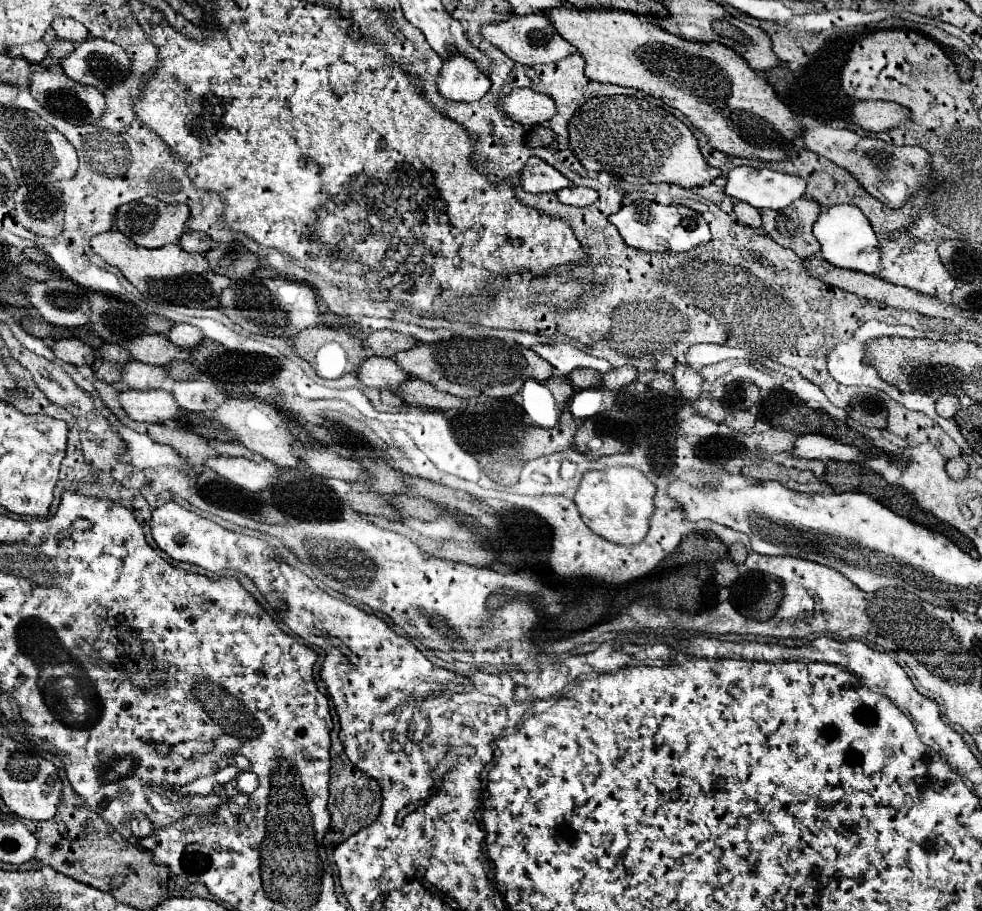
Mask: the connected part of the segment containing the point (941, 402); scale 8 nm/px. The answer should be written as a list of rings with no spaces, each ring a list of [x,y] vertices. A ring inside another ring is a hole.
[[[942,395],[938,401],[936,401],[936,411],[938,411],[938,415],[940,417],[954,417],[956,413],[958,413],[958,409],[960,409],[960,403],[958,403],[958,399],[956,397],[952,397],[952,395]]]

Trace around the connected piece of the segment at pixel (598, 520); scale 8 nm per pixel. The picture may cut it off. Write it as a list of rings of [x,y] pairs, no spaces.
[[[610,467],[600,471],[590,471],[584,475],[574,503],[580,511],[582,521],[600,537],[620,543],[636,545],[640,543],[650,527],[650,517],[654,513],[656,487],[634,467]]]

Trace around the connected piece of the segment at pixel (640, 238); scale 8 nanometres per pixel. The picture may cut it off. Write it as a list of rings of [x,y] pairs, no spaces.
[[[636,201],[632,205],[622,207],[618,213],[610,215],[610,223],[618,227],[626,245],[648,253],[682,253],[690,251],[700,243],[710,241],[710,229],[704,217],[694,209],[682,205],[678,207],[678,205],[660,205],[654,201]]]

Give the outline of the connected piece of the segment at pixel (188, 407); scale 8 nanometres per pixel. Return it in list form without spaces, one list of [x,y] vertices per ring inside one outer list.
[[[176,381],[170,393],[182,411],[208,413],[226,401],[226,395],[210,381]]]

